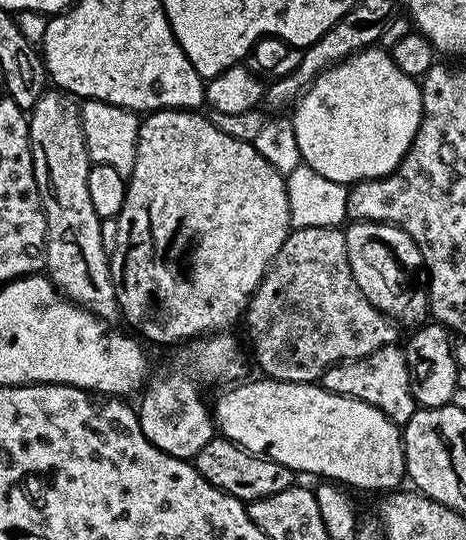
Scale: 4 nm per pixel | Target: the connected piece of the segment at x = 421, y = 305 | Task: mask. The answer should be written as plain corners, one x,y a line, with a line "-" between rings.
355,221
350,226
345,231
347,256
353,277
357,285
361,285
361,293
365,293
376,309
400,324
422,324
429,315
431,288
426,263
410,235
387,223

